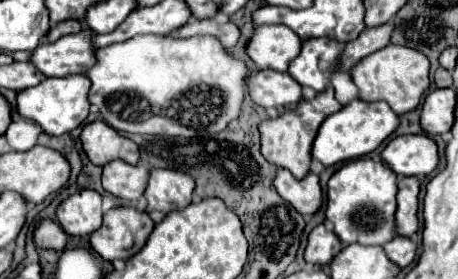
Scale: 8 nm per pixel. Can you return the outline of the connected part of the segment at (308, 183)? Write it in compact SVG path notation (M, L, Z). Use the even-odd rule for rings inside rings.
M278 169L274 185L282 199L286 199L304 217L314 215L322 205L322 189L316 173L310 173L298 181L290 171Z

